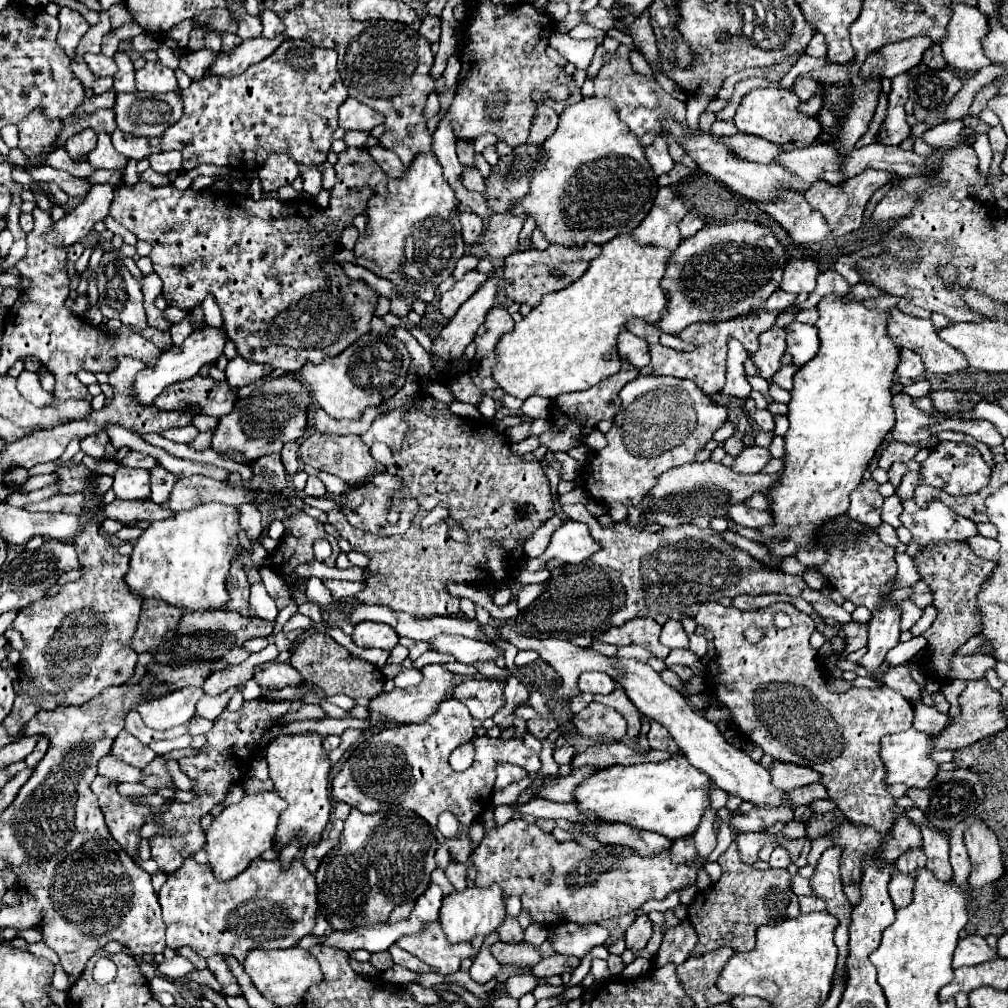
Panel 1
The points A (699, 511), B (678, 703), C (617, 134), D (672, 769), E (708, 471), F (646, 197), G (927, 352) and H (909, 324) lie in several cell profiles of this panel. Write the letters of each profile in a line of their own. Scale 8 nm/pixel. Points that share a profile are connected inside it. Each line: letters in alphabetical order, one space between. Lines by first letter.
A E
B
C F
D
G H

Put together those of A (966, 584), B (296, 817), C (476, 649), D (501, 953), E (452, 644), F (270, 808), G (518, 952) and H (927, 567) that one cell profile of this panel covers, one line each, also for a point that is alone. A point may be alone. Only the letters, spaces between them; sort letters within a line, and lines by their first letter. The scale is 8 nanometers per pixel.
A H
B
C E
D G
F

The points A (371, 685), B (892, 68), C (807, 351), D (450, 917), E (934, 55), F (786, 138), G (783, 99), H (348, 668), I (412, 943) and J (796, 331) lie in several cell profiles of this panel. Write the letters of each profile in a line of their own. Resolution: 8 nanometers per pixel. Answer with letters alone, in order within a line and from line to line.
A H
B
C J
D
E
F G
I

